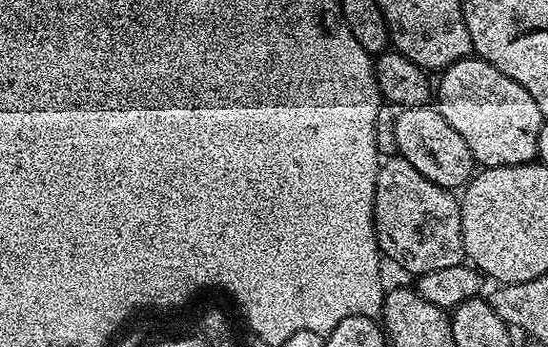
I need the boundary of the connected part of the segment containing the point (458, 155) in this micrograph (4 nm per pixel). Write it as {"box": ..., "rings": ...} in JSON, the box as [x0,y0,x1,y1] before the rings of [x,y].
{"box":[395,105,475,189],"rings":[[[432,105],[402,107],[395,122],[395,142],[400,157],[414,165],[427,180],[445,189],[464,187],[475,172],[467,142]]]}

